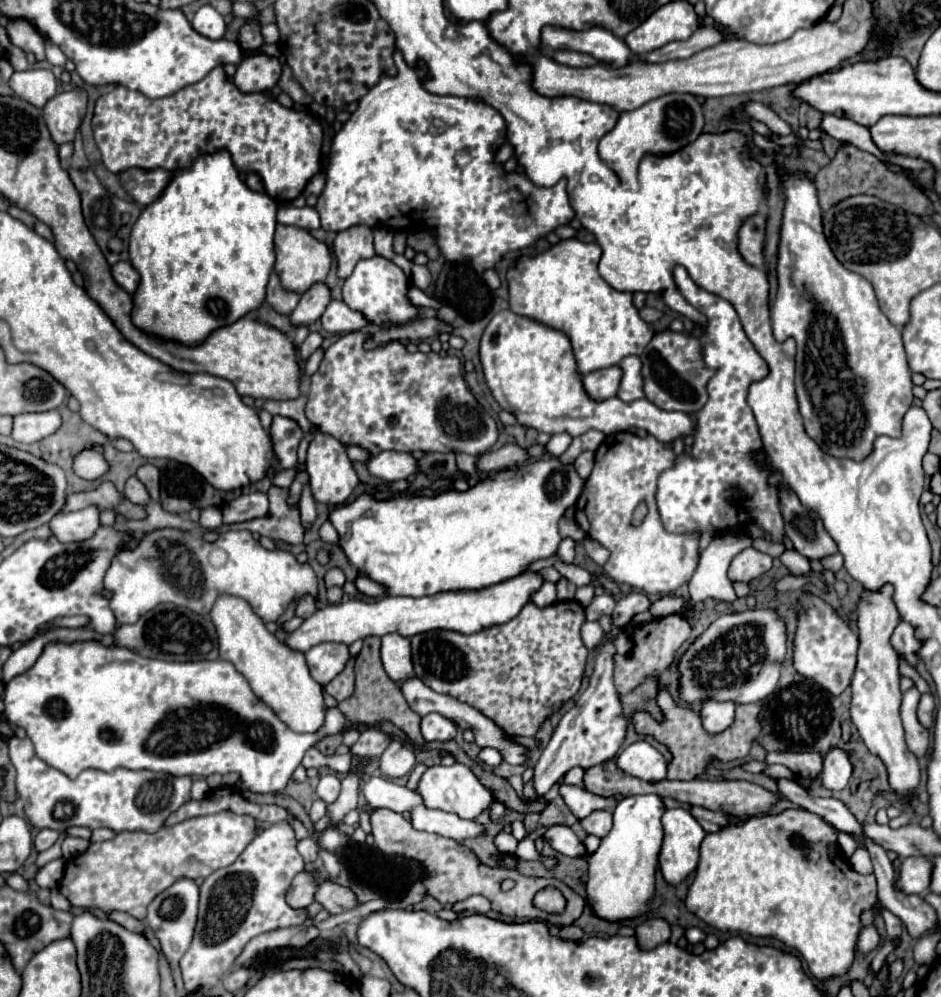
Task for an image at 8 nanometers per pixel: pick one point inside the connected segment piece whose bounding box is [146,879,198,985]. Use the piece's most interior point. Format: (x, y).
(172, 915)

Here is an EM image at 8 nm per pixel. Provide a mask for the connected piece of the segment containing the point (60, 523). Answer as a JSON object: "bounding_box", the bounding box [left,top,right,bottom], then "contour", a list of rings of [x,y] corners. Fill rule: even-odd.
{"bounding_box":[50,507,100,543],"contour":[[[86,507],[72,513],[58,513],[50,521],[50,529],[56,539],[62,543],[76,543],[84,539],[92,539],[92,535],[100,527],[100,509]]]}

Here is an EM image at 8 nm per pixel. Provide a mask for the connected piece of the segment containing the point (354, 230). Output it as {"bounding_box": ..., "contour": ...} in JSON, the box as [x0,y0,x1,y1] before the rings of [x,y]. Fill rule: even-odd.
{"bounding_box":[334,227,376,279],"contour":[[[350,227],[348,231],[340,231],[334,239],[334,255],[338,259],[338,275],[346,279],[360,259],[376,255],[372,227]]]}

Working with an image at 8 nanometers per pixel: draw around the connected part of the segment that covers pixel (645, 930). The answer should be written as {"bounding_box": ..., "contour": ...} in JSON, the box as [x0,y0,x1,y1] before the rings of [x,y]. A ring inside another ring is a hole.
{"bounding_box":[636,917,670,949],"contour":[[[652,917],[636,927],[636,939],[642,949],[654,949],[670,939],[670,923],[662,917]]]}

